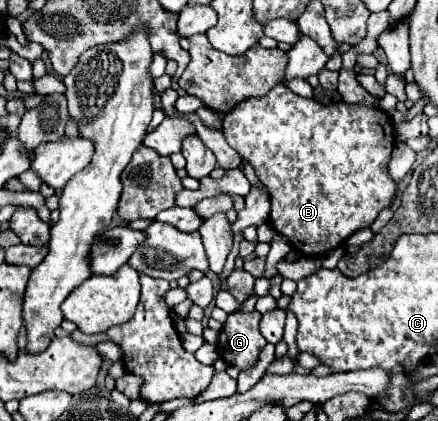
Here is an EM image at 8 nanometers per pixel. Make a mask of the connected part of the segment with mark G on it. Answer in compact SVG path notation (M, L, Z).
M231 313L219 331L219 355L225 363L237 367L239 371L255 367L261 349L267 345L259 331L261 313Z

